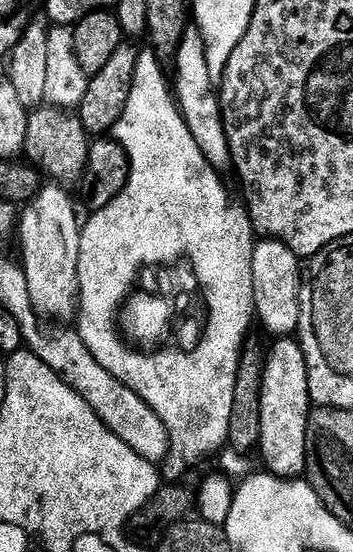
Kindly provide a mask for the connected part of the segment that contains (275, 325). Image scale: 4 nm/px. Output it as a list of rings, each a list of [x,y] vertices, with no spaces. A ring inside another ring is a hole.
[[[262,241],[254,248],[252,281],[254,282],[254,310],[265,329],[274,337],[295,334],[299,325],[300,297],[304,282],[303,268],[298,268],[300,256],[292,253],[283,243]]]

